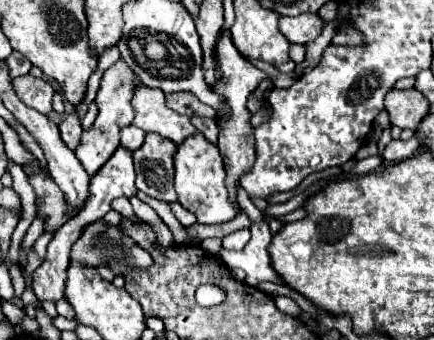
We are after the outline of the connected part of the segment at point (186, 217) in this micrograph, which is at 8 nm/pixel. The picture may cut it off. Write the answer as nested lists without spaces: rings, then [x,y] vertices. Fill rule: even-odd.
[[[179,202],[169,204],[169,208],[171,208],[171,212],[175,214],[175,218],[177,218],[183,226],[191,226],[191,224],[195,224],[195,222],[197,222],[197,220],[195,220],[195,216],[193,216],[189,210],[185,210]]]

